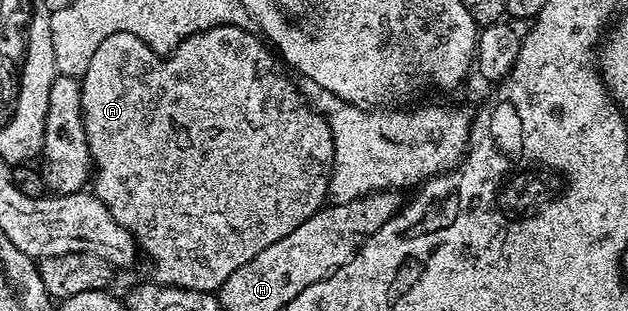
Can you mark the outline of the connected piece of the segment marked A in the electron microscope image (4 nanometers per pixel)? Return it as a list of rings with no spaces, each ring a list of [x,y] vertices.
[[[236,24],[213,26],[193,34],[166,54],[153,51],[141,38],[124,32],[109,34],[109,38],[105,38],[101,46],[93,50],[93,59],[81,78],[83,125],[93,161],[93,194],[111,211],[113,218],[117,218],[117,222],[131,232],[142,255],[144,252],[151,259],[151,272],[155,275],[156,285],[218,293],[225,278],[229,278],[237,266],[245,266],[249,258],[257,258],[265,246],[273,246],[273,242],[297,230],[305,218],[317,214],[328,203],[331,167],[335,161],[335,139],[326,116],[309,103],[308,97],[306,100],[299,93],[298,86],[283,71],[284,65],[277,59],[268,41],[251,28]]]

